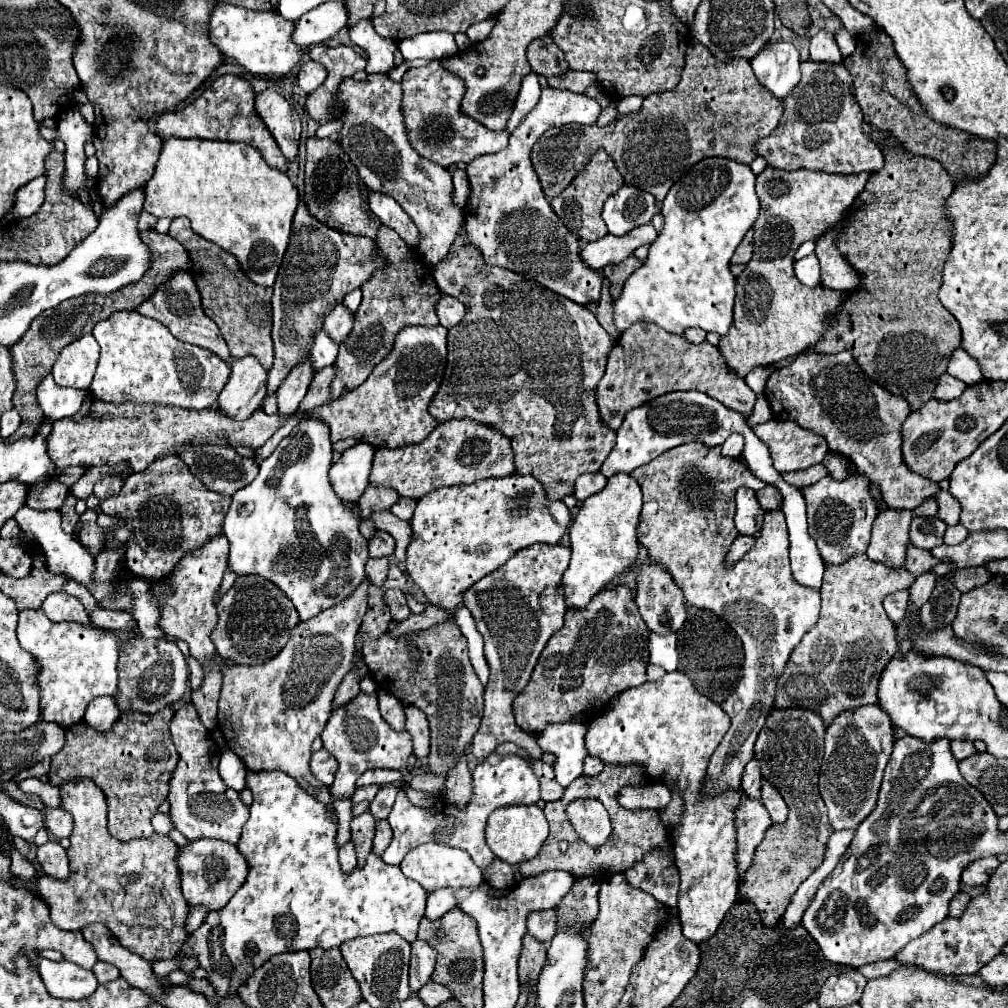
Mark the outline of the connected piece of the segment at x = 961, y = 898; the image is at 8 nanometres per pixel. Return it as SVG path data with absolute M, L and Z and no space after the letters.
M959 892L950 902L949 916L954 918L960 917L963 914L970 899L971 898L969 895L965 892Z

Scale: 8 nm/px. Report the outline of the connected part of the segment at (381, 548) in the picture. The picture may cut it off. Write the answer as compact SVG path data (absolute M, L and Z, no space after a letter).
M375 531L369 539L369 557L389 557L395 551L395 539L389 533Z

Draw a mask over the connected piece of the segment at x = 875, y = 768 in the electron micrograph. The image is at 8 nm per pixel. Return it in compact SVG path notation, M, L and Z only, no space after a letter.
M877 705L839 713L825 733L823 763L819 771L819 793L825 801L829 823L835 831L855 829L877 803L883 769L893 751L893 727Z

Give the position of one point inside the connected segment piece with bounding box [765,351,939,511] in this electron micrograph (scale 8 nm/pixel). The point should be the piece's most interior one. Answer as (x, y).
(830, 394)

